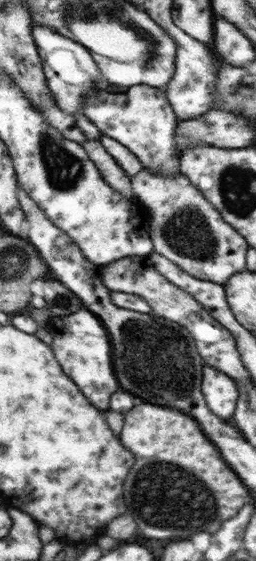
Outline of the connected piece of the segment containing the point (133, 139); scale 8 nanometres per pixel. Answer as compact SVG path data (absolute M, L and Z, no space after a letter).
M138 84L130 86L125 93L108 93L101 88L94 98L87 95L80 103L82 113L100 134L125 146L138 158L142 168L150 170L150 174L172 176L174 172L179 172L179 156L175 149L176 116L161 89Z

